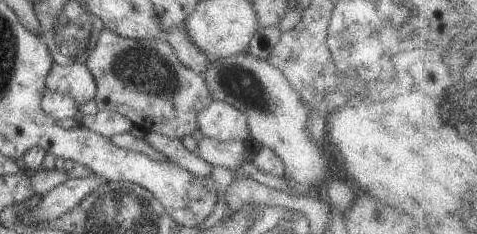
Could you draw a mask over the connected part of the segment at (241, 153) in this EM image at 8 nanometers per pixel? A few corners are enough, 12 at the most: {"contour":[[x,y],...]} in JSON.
{"contour":[[199,141],[195,153],[212,166],[235,170],[248,158],[248,141]]}

